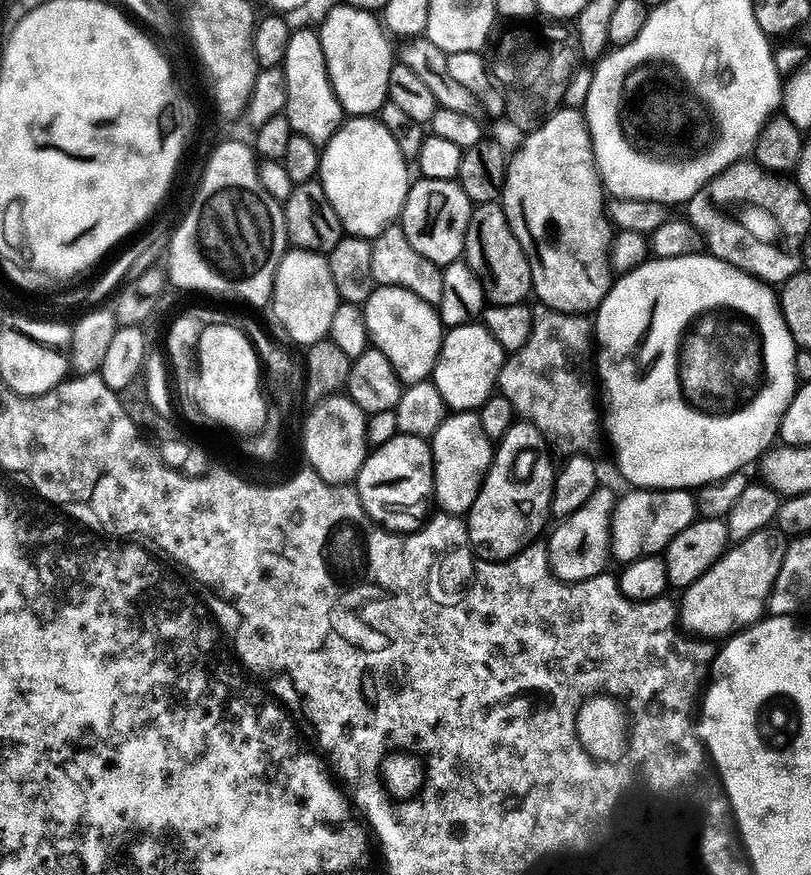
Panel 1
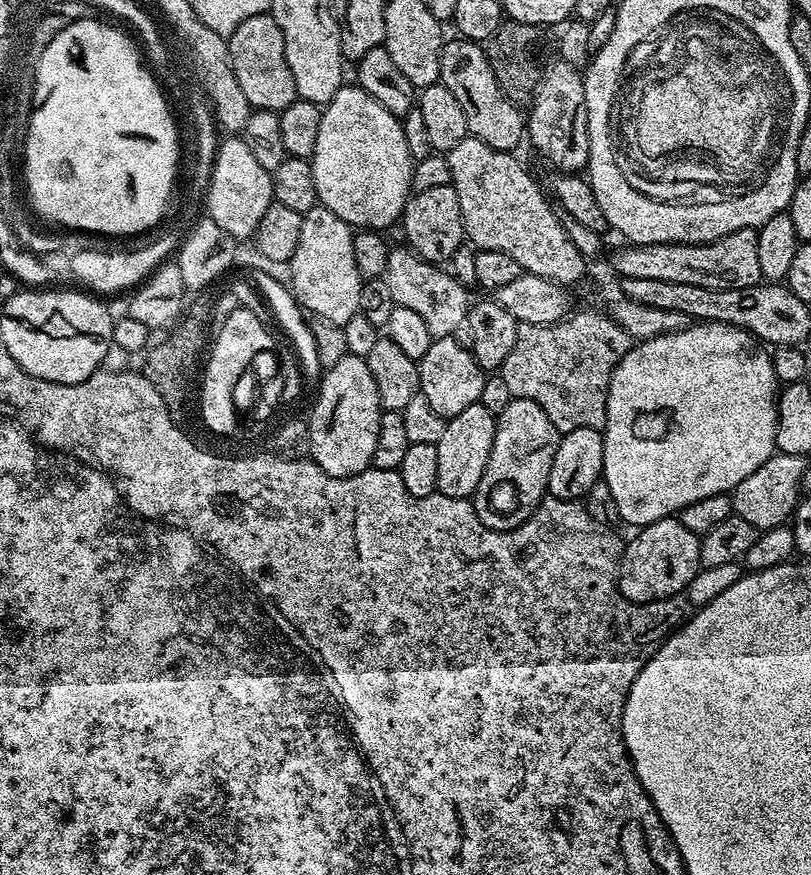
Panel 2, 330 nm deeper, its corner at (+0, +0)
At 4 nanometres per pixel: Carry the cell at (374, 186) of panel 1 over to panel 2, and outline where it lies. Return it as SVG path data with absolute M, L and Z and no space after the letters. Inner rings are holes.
M342 86L323 109L324 117L318 130L318 146L311 158L312 173L316 183L319 203L329 208L349 226L360 230L385 230L401 219L404 203L412 187L413 159L406 146L403 123L390 110L378 106L366 90L359 86Z

